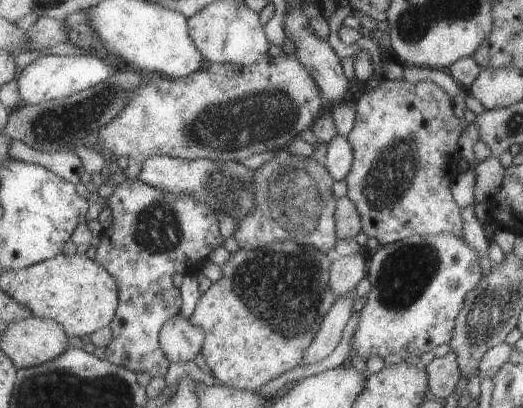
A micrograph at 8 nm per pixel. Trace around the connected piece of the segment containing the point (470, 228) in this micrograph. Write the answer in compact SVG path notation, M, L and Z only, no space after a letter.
M474 205L465 208L464 211L464 237L463 239L472 249L480 253L480 263L485 273L490 273L497 265L493 259L489 257L490 241L487 241L485 235L485 227L483 227L480 219L475 217Z

